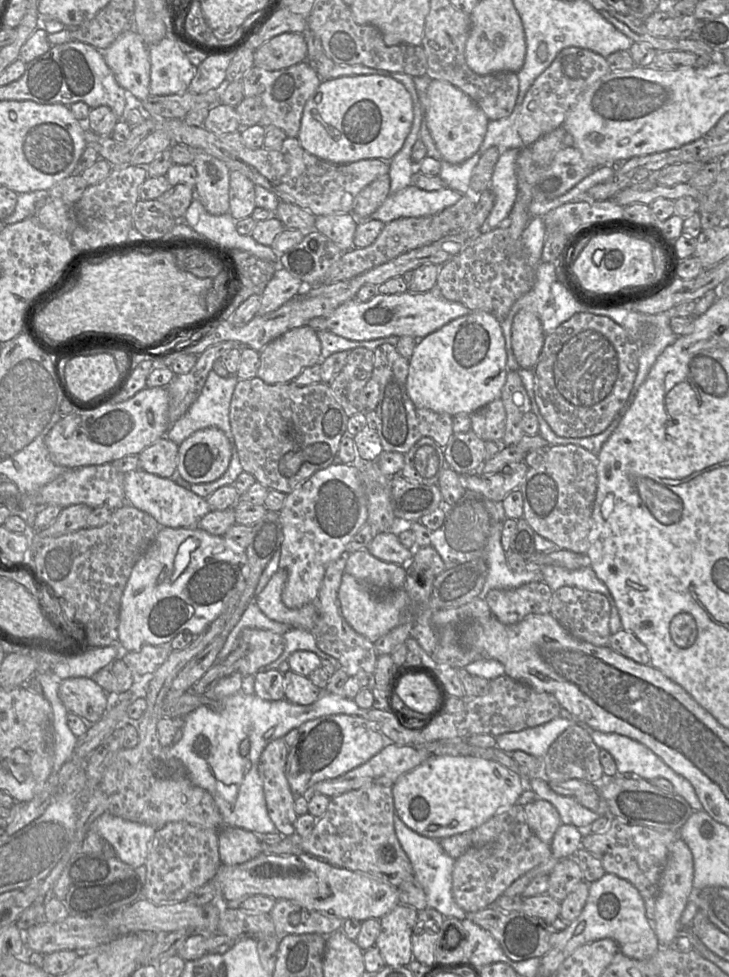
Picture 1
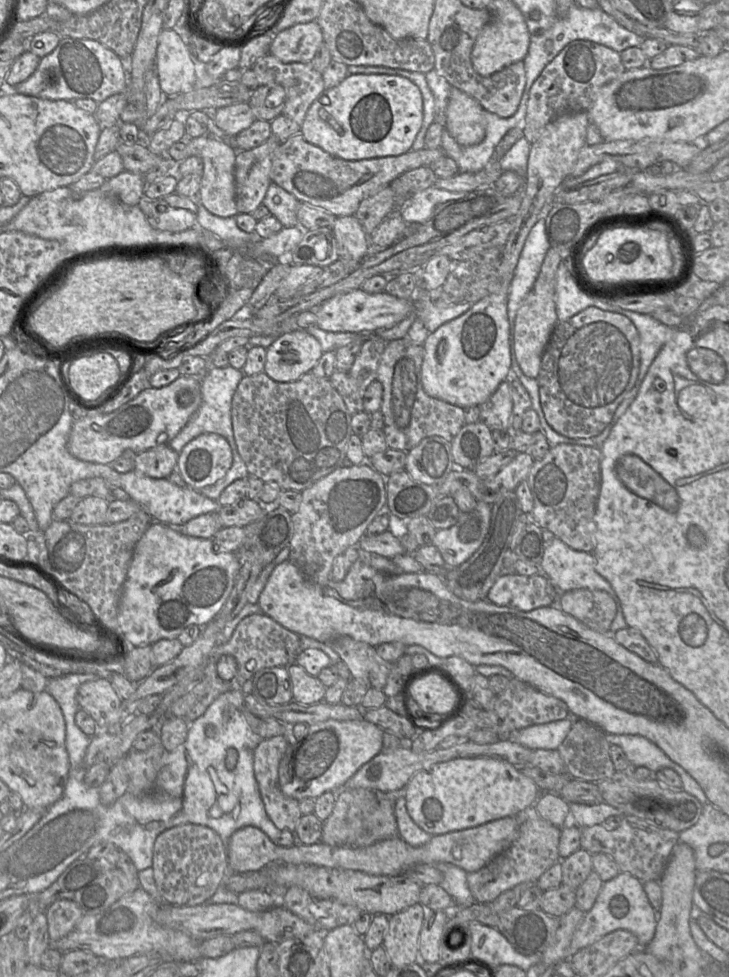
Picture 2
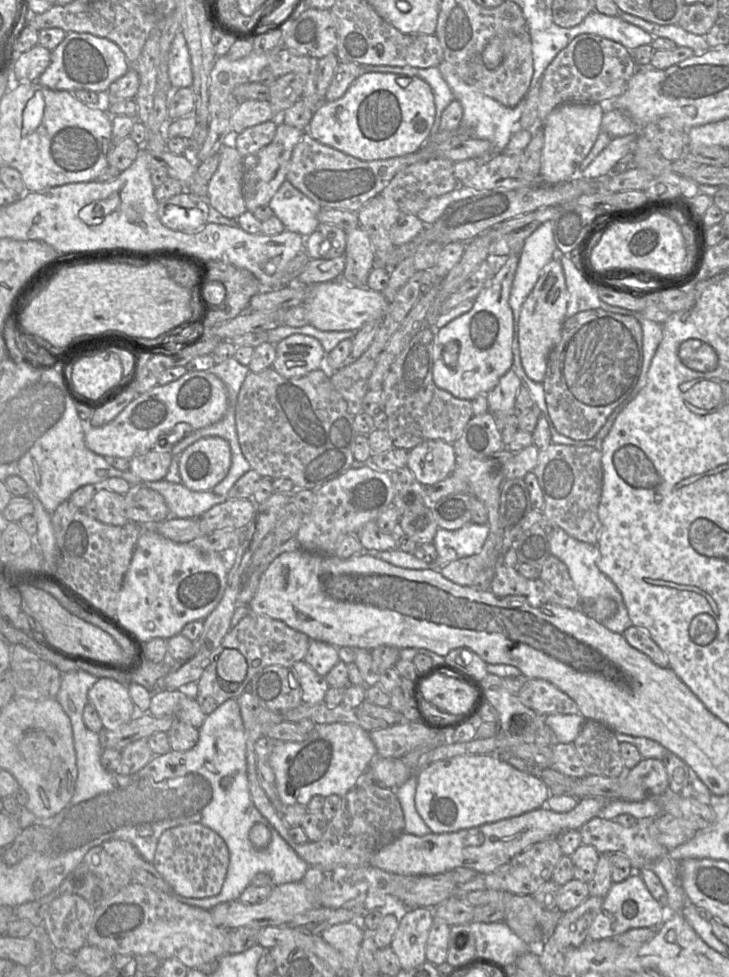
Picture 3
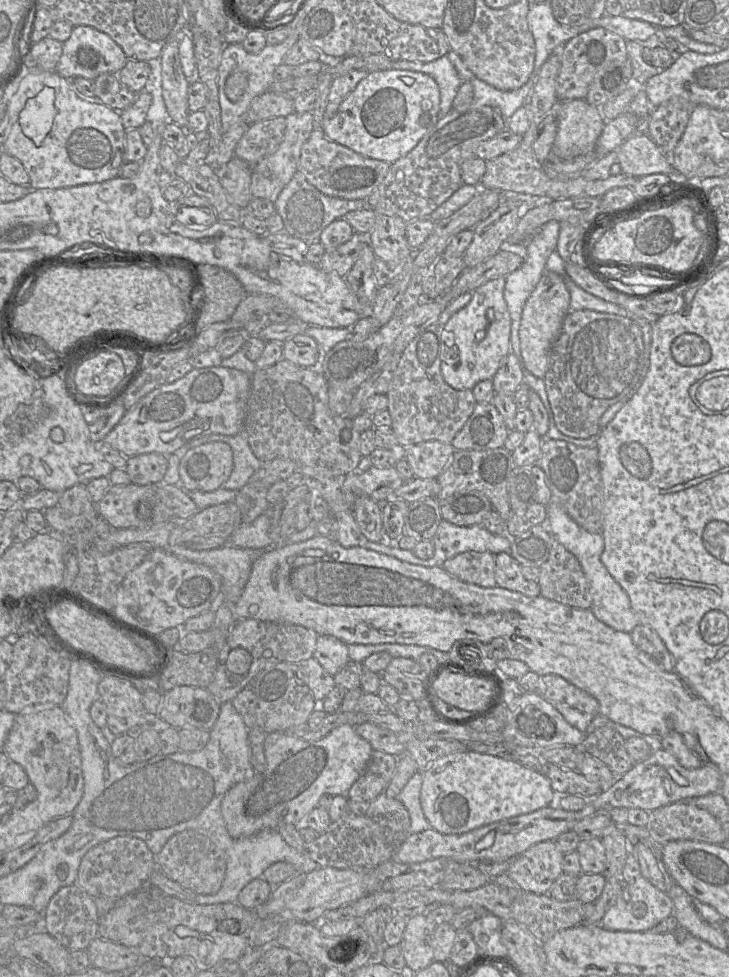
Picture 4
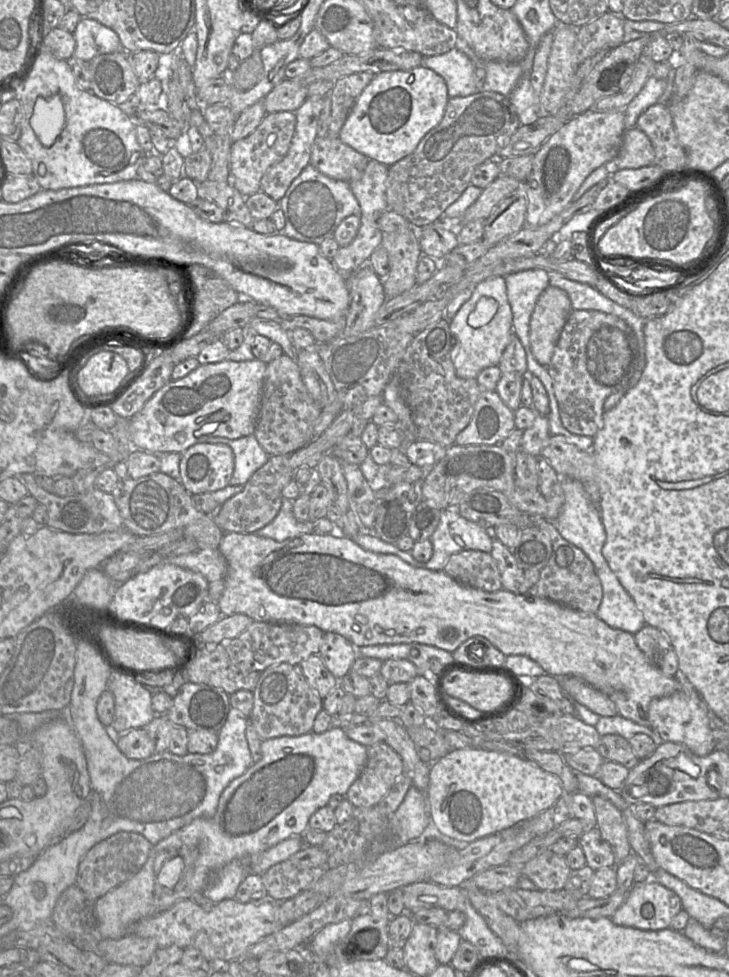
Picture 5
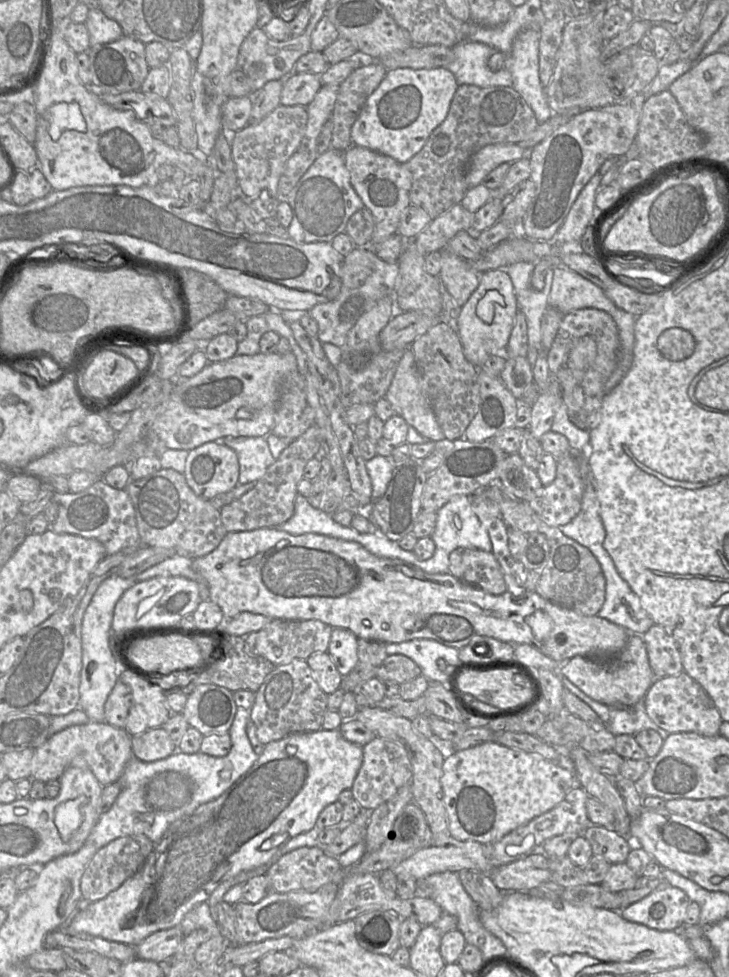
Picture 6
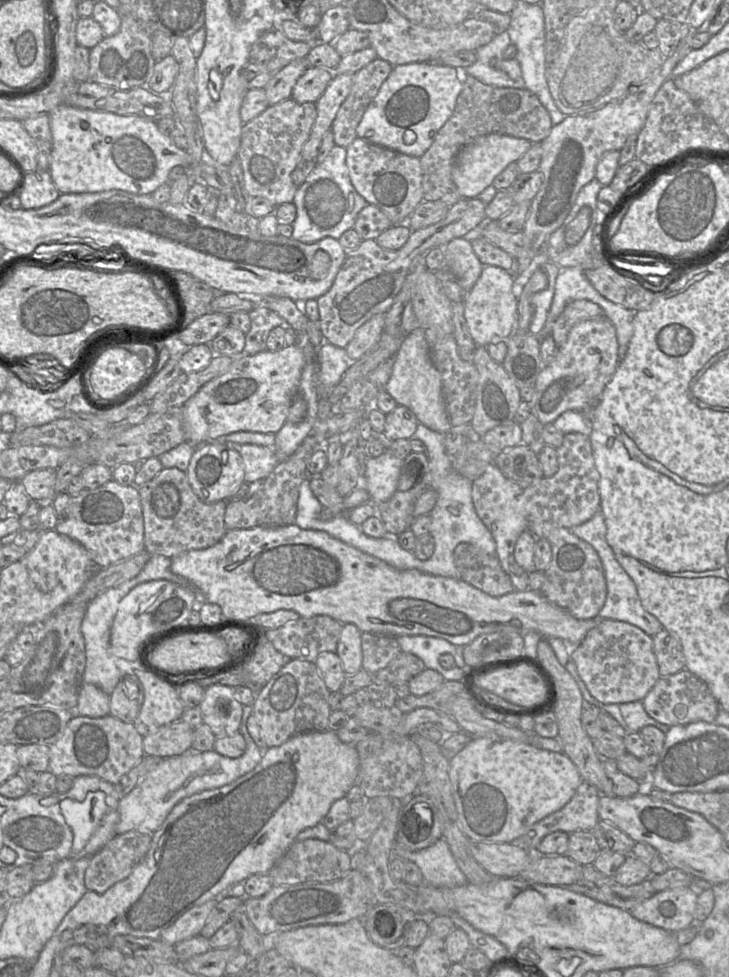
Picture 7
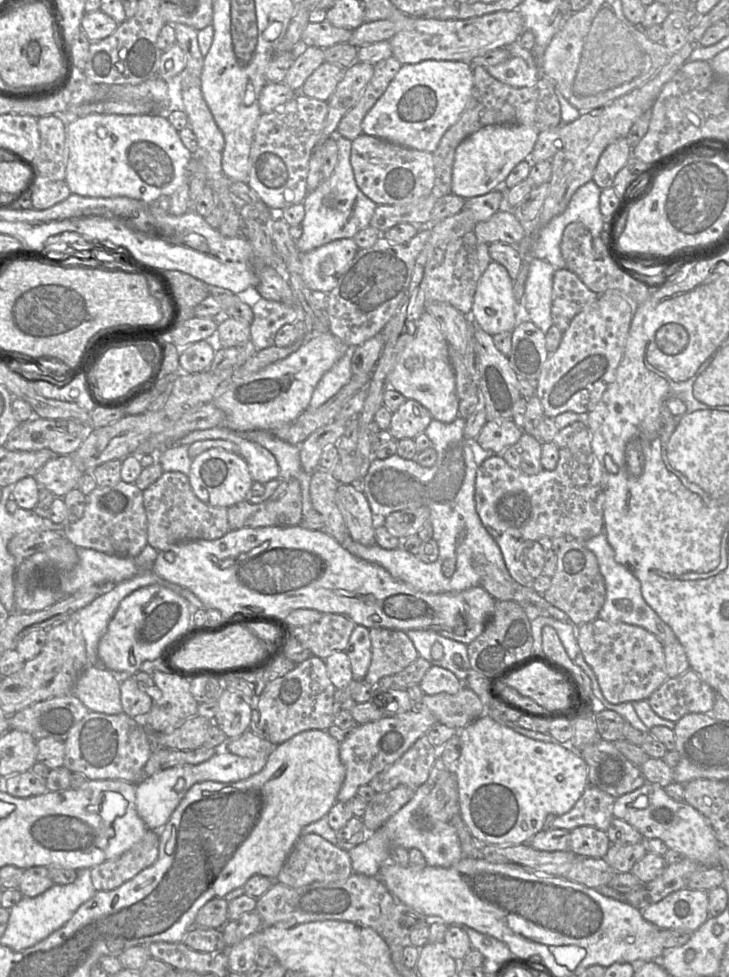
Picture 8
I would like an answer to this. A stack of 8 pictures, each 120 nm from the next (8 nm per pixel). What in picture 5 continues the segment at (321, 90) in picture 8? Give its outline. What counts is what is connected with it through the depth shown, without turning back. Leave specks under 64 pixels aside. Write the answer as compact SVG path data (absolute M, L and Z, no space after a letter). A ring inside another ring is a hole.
M284 78L262 100L266 113L295 113L308 98L307 89L298 79Z

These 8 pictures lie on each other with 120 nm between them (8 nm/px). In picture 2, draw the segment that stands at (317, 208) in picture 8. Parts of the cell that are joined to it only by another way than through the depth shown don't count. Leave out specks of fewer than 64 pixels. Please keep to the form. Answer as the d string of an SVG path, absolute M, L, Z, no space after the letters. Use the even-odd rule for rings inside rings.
M271 183L268 187L263 205L283 227L298 226L297 209L300 202L292 194L275 183Z

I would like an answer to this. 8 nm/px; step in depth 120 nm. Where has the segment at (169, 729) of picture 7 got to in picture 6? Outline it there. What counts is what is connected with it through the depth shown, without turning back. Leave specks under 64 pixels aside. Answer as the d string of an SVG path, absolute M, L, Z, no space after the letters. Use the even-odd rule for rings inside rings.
M163 727L146 730L132 737L133 756L145 761L156 761L166 758L178 750Z

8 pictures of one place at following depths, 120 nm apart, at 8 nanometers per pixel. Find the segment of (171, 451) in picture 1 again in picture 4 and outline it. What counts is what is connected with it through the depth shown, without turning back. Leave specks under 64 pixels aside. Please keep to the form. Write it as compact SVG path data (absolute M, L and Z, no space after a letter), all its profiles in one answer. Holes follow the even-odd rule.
M148 453L128 458L125 471L137 485L155 484L163 480L168 467L168 456Z

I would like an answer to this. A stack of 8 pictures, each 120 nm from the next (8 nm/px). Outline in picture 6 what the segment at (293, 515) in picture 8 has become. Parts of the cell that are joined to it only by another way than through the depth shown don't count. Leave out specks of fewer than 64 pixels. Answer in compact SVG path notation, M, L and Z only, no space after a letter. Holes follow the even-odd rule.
M312 425L283 450L251 490L221 508L221 521L226 531L241 532L280 527L289 520L295 511L297 485L303 479L304 468L308 461L320 457L323 449L324 433L318 426Z

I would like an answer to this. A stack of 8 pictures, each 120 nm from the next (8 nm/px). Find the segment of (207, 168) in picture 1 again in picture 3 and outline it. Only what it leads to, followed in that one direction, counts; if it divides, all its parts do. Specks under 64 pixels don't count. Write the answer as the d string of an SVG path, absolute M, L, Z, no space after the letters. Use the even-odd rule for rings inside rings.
M232 142L224 145L219 154L218 168L207 185L209 206L230 220L247 211L242 195L243 158Z

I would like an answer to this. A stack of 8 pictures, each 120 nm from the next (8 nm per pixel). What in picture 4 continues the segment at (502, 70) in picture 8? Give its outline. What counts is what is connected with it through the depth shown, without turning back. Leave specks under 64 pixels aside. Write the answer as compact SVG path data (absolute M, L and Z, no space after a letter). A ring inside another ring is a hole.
M447 55L431 62L395 61L390 69L422 72L432 77L440 90L441 116L452 109L453 100L463 82Z

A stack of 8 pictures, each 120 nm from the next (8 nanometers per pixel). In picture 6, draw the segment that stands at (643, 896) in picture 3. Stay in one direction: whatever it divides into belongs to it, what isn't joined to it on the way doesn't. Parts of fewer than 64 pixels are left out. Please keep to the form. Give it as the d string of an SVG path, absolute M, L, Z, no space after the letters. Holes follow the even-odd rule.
M665 884L619 912L625 920L651 929L679 931L684 926L689 904L684 891Z

